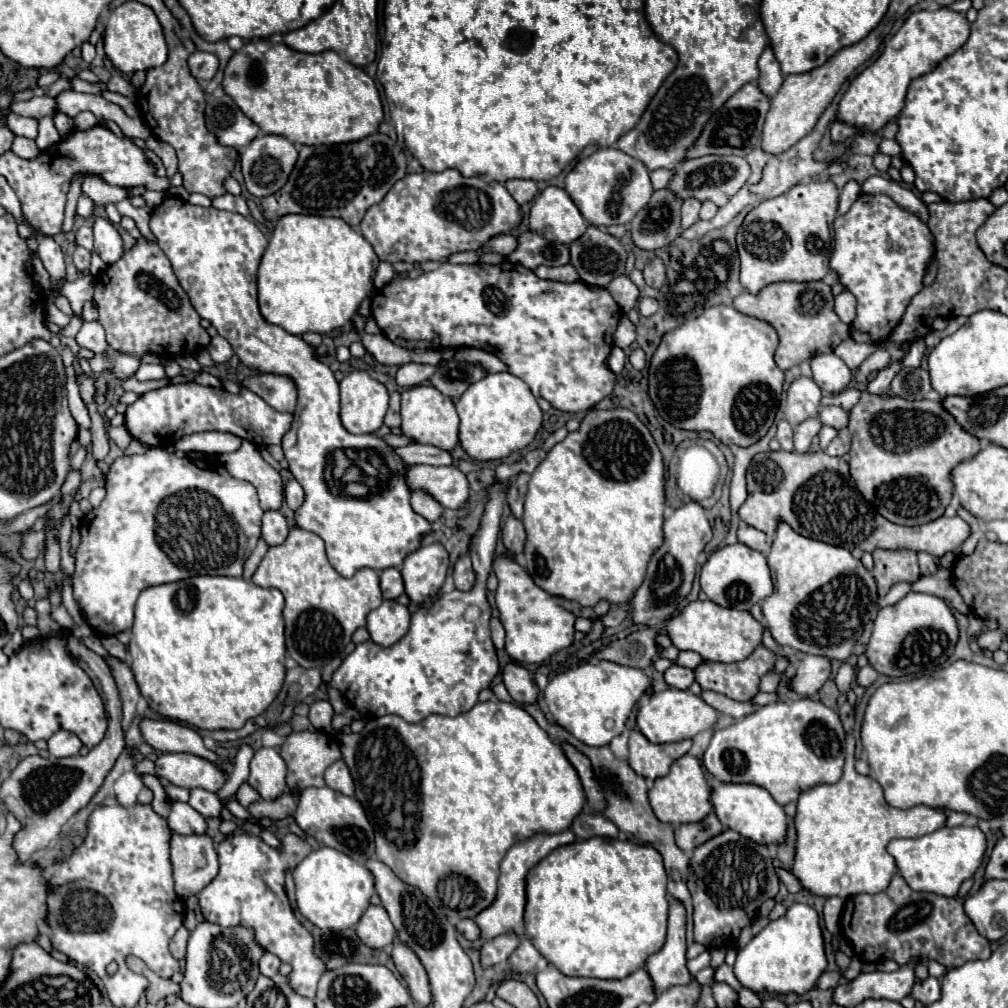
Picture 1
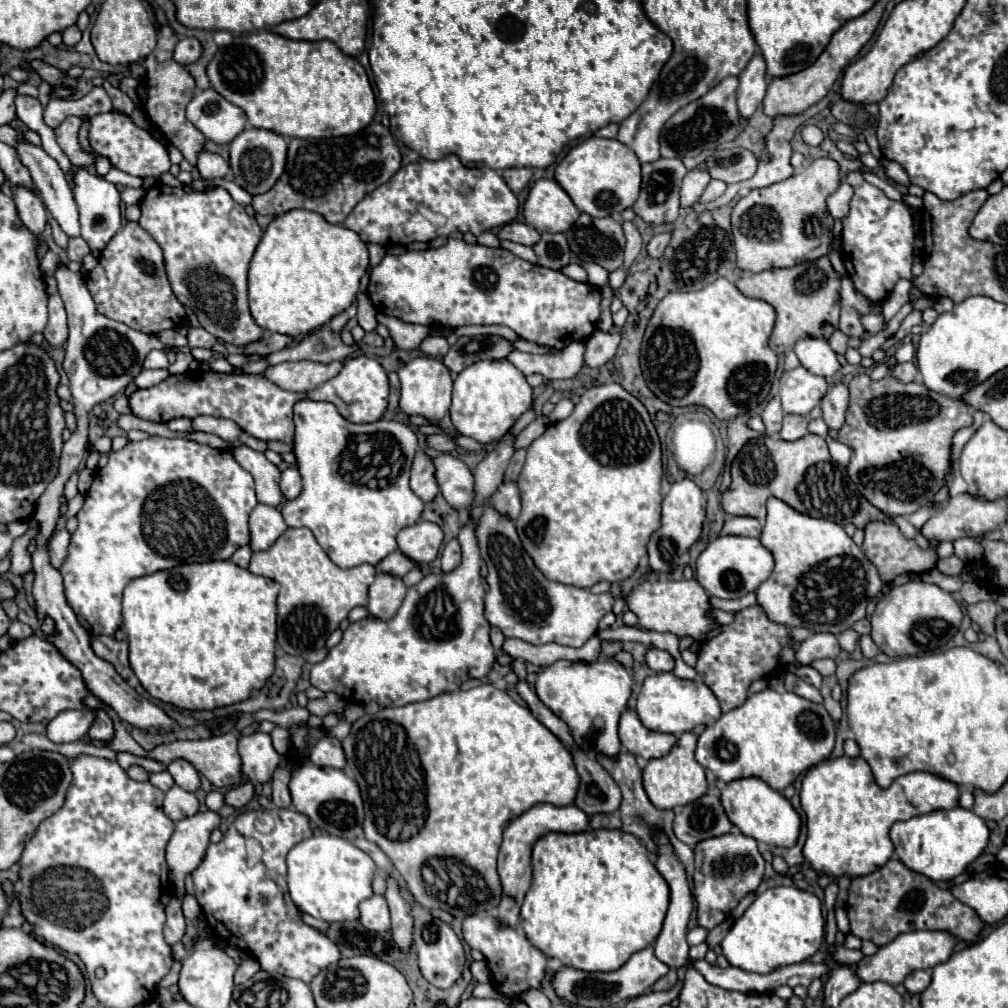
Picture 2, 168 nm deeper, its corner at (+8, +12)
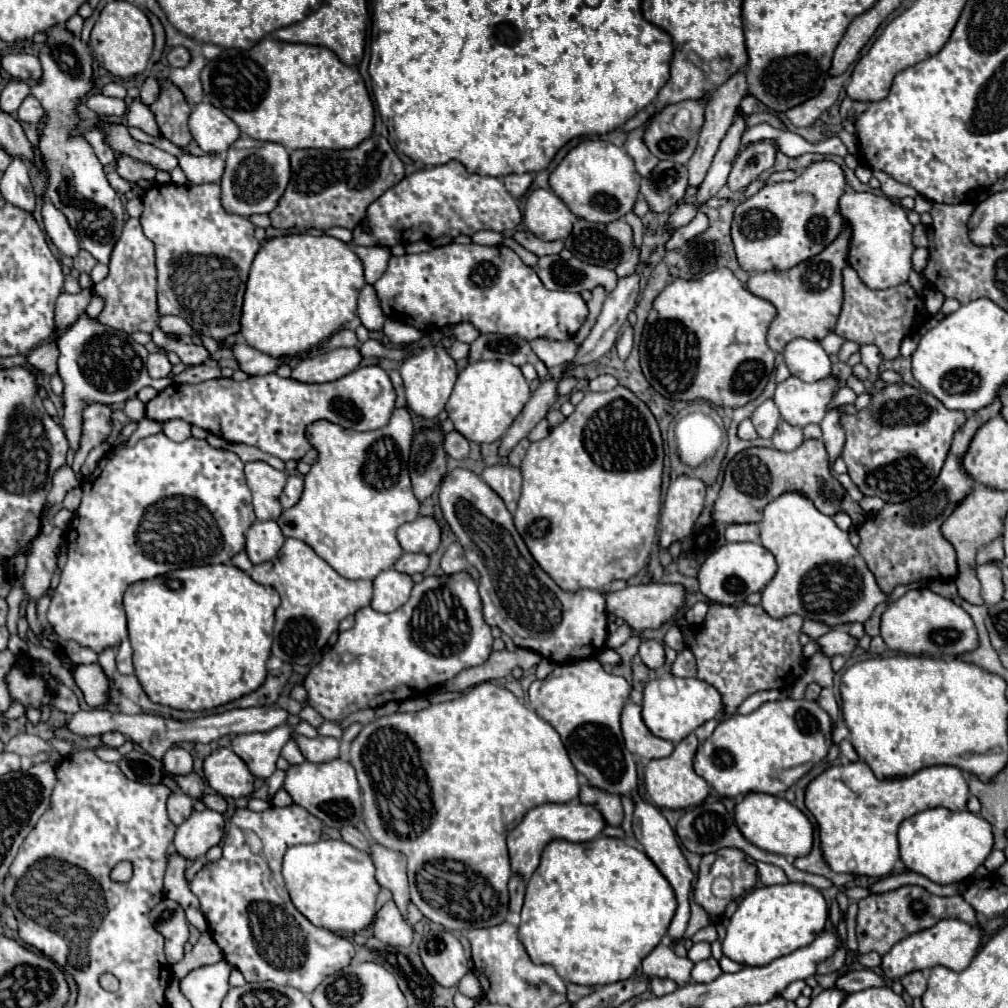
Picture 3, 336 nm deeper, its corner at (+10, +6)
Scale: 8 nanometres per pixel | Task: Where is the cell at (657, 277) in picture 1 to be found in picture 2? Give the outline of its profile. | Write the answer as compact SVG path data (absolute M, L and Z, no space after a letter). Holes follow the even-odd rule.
M662 232L662 234L656 234L650 242L648 242L648 256L650 258L656 258L656 256L662 256L662 252L664 252L664 248L668 246L668 242L670 242L670 232Z

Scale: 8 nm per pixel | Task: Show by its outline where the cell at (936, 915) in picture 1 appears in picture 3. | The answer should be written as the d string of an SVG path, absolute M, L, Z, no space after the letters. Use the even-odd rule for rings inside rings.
M900 886L896 890L884 894L870 894L858 902L858 916L856 916L856 938L858 938L858 954L878 952L884 956L898 940L926 930L944 918L956 918L970 926L978 926L978 918L974 908L964 902L962 896L940 898L926 892L922 886Z

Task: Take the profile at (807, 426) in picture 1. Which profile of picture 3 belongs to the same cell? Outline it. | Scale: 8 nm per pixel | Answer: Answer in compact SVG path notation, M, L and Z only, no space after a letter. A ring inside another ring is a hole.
M782 422L782 424L778 426L778 430L774 432L774 436L772 436L772 442L774 442L774 448L776 448L776 450L790 452L790 450L798 448L798 446L804 442L802 428L792 426L792 424L788 424L788 422Z

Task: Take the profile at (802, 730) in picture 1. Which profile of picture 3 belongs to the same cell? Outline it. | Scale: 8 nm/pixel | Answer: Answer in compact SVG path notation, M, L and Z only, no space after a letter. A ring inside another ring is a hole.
M814 700L764 702L752 714L736 714L722 720L714 734L698 748L694 772L718 794L742 798L748 792L782 794L796 784L830 748L832 720Z

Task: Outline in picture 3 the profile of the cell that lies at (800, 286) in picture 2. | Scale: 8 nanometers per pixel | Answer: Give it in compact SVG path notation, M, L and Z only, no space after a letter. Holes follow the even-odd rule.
M850 228L842 230L840 236L820 254L790 270L760 272L748 278L746 288L758 298L772 302L778 310L768 330L768 346L776 354L780 354L784 346L794 338L806 338L818 342L834 330L842 308L842 268L846 266L848 242L850 242Z

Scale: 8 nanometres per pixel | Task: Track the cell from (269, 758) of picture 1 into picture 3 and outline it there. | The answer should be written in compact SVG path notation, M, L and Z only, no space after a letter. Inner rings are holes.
M278 726L268 732L252 732L252 734L240 734L232 738L232 750L238 754L248 770L256 778L270 778L276 770L276 758L280 756L282 746L296 736L296 728Z

